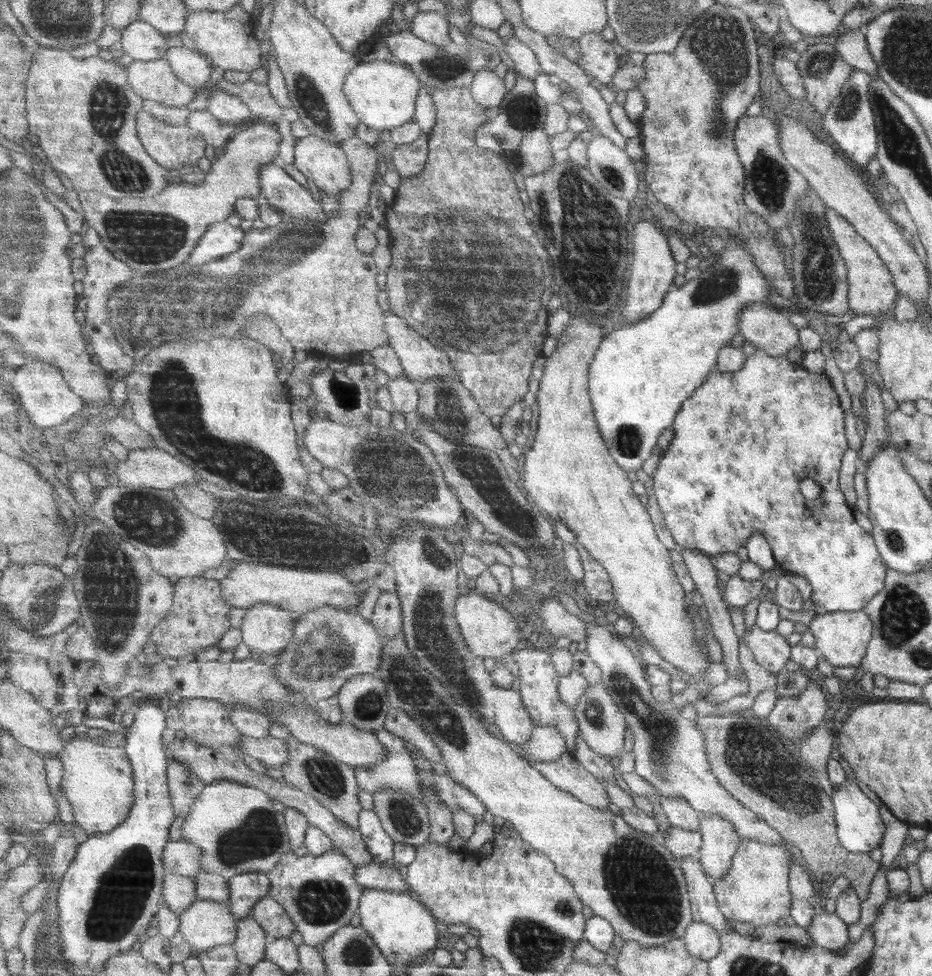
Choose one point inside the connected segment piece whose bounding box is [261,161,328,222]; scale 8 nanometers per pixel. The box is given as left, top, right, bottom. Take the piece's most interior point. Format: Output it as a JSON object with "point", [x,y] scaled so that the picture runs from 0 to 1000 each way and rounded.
{"point":[306,198]}

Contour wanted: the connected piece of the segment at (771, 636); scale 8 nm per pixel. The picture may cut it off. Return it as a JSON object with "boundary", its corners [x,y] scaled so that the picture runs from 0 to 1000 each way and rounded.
{"boundary":[[[808,640],[803,648],[798,645],[796,659],[806,667],[811,680],[828,692],[833,692],[847,676],[847,660],[833,645],[820,648]]]}

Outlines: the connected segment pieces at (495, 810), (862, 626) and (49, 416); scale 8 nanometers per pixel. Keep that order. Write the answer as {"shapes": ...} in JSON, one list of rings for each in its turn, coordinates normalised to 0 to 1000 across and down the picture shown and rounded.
{"shapes":[[[[430,647],[426,653],[415,653],[415,651],[408,650],[412,658],[412,671],[409,682],[407,683],[405,693],[409,694],[415,702],[417,717],[421,719],[422,724],[426,724],[435,727],[437,732],[441,733],[444,739],[447,739],[455,747],[462,753],[462,756],[472,764],[476,778],[479,779],[477,785],[480,794],[488,798],[491,802],[501,806],[508,810],[523,826],[525,833],[530,837],[538,836],[544,842],[547,842],[553,846],[553,849],[557,852],[558,859],[564,861],[574,871],[579,872],[583,876],[588,876],[594,884],[597,884],[597,890],[601,892],[603,897],[606,897],[618,909],[619,916],[622,917],[622,921],[630,927],[637,938],[645,939],[652,943],[658,949],[660,957],[666,960],[670,964],[679,963],[687,965],[690,969],[709,969],[715,965],[720,965],[724,961],[733,962],[741,947],[741,935],[739,932],[739,915],[738,906],[736,905],[736,898],[734,891],[731,888],[731,884],[726,881],[725,877],[715,868],[710,861],[706,861],[703,858],[696,857],[691,852],[685,851],[679,848],[668,836],[665,831],[659,828],[643,828],[632,823],[627,823],[623,819],[615,816],[611,810],[604,809],[599,805],[593,804],[580,791],[573,786],[570,781],[565,781],[555,769],[546,764],[546,761],[539,755],[532,756],[529,752],[525,752],[525,742],[517,736],[515,732],[508,732],[506,727],[503,727],[501,723],[495,723],[495,720],[490,719],[490,716],[482,709],[480,703],[472,698],[471,695],[465,693],[457,684],[450,680],[446,671],[439,665],[437,657],[435,657],[435,648]]],[[[877,626],[867,640],[867,647],[874,655],[874,665],[894,683],[920,683],[927,673],[930,660],[935,654],[936,640],[928,626],[910,628],[887,628]]],[[[29,369],[24,376],[17,378],[16,387],[12,389],[14,400],[23,404],[23,416],[26,420],[31,420],[30,424],[40,436],[57,439],[85,427],[91,416],[90,410],[70,389],[62,375],[57,375],[57,372]]]]}

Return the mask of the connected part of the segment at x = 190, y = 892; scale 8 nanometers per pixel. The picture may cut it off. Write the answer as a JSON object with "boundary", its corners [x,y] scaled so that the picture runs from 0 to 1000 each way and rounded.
{"boundary":[[[178,894],[175,922],[179,923],[187,935],[196,936],[211,921],[211,909],[208,899]]]}

